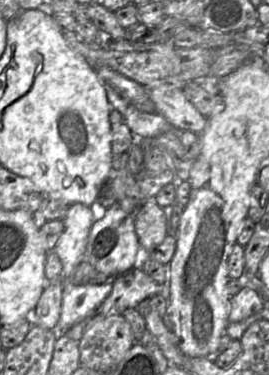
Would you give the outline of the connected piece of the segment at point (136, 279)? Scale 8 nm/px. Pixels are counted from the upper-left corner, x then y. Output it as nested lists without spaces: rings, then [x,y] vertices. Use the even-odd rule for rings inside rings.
[[[168,266],[165,284],[158,284],[143,269],[134,267],[115,278],[111,293],[101,303],[95,313],[123,315],[127,308],[137,308],[141,301],[149,299],[156,294],[163,294],[168,300]]]

